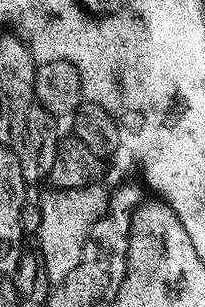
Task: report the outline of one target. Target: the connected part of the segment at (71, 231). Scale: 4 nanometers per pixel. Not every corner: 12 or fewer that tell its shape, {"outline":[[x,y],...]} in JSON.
{"outline":[[102,184],[42,202],[37,249],[51,283],[80,264],[106,212]]}

